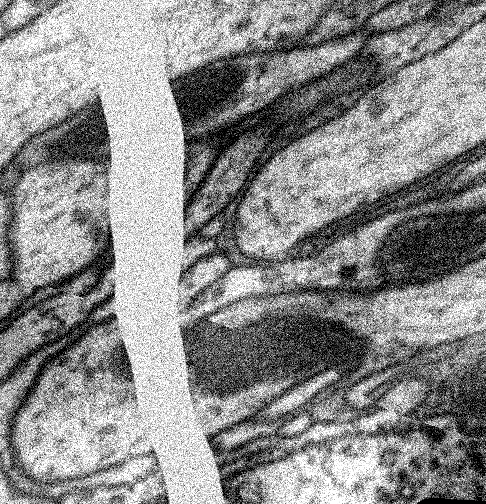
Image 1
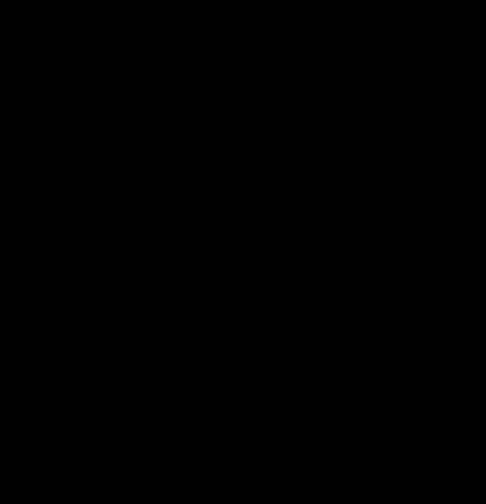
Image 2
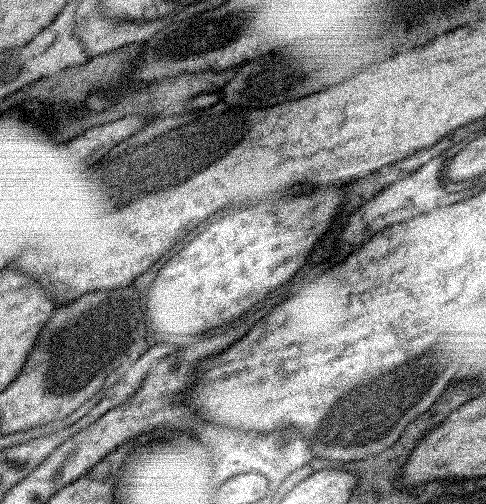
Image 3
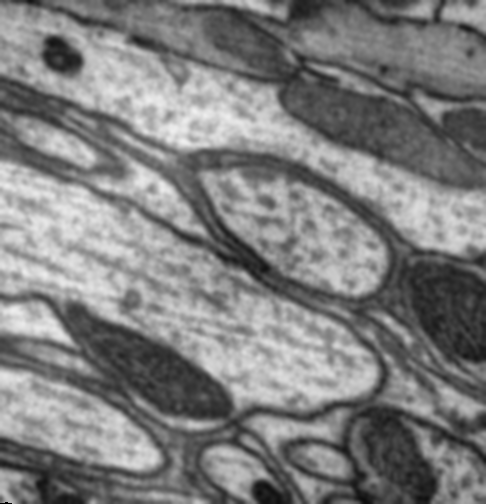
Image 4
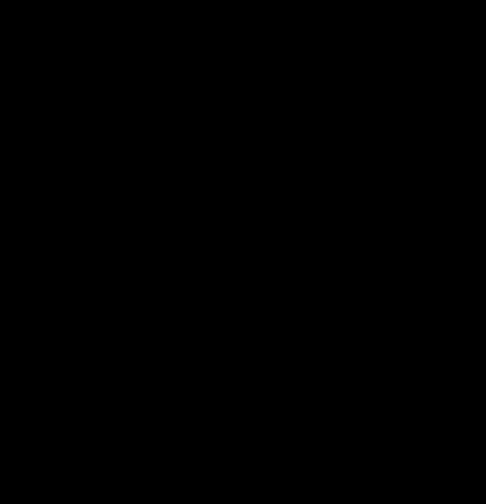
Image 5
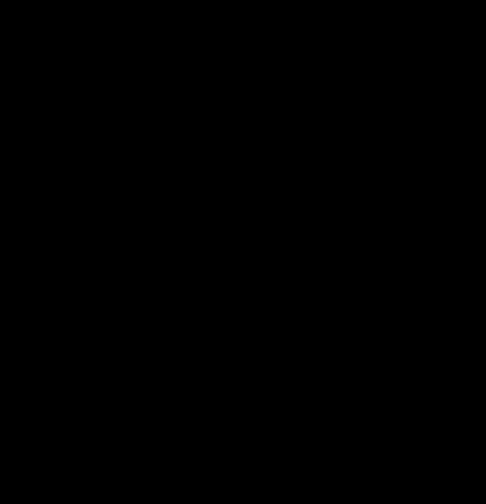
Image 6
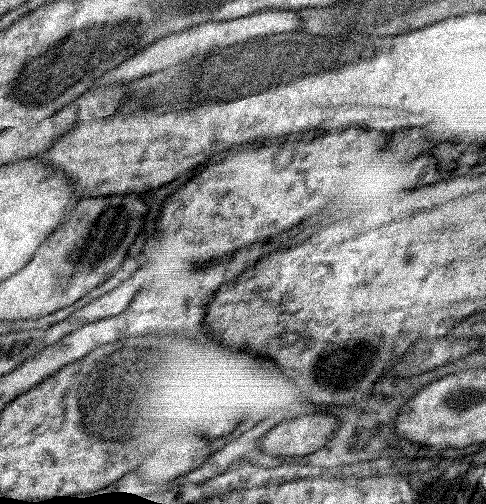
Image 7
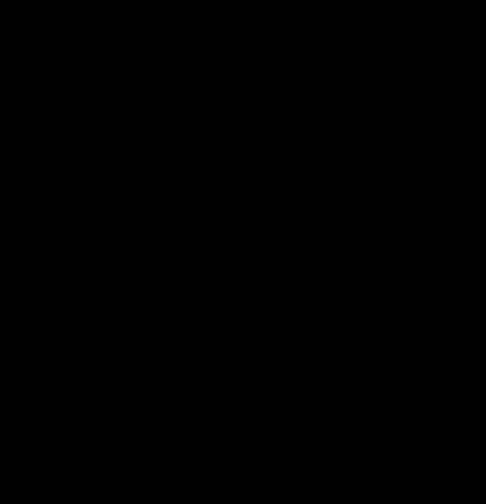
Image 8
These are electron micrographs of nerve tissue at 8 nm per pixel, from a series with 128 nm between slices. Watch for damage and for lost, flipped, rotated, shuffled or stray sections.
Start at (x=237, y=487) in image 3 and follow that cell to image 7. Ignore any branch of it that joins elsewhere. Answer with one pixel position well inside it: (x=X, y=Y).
(x=215, y=424)

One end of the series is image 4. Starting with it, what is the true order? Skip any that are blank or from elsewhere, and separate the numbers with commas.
4, 3, 7, 1

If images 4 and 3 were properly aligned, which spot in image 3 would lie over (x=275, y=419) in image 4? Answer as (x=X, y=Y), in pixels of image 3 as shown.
(x=256, y=457)

